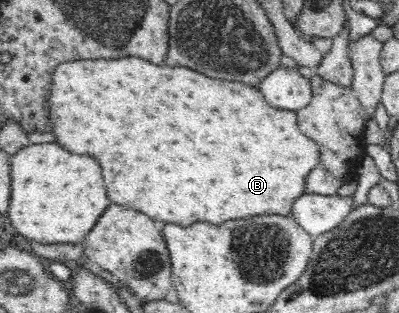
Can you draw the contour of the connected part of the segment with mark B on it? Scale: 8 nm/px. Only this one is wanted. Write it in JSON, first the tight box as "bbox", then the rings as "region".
{"bbox":[49,57,319,226],"region":[[[138,57],[128,59],[110,59],[110,61],[74,61],[60,64],[54,70],[51,77],[51,96],[49,97],[49,118],[51,127],[56,134],[57,142],[72,153],[88,153],[102,165],[104,183],[108,189],[110,201],[118,205],[135,209],[146,214],[154,221],[164,221],[168,224],[188,226],[196,221],[208,221],[214,225],[220,225],[230,219],[242,219],[248,215],[282,215],[293,217],[293,201],[302,195],[306,195],[307,175],[318,168],[319,145],[309,137],[306,137],[299,128],[297,112],[276,109],[267,104],[263,93],[258,87],[242,82],[228,80],[216,81],[206,74],[196,73],[192,69],[184,67],[158,67]]]}

